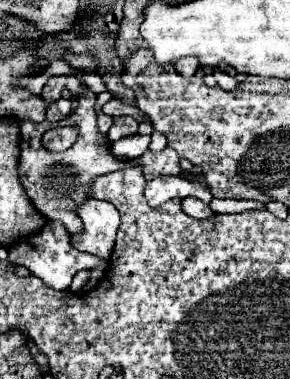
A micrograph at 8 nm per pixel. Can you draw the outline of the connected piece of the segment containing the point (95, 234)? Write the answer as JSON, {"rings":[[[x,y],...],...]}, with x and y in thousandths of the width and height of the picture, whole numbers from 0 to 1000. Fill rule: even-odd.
{"rings":[[[303,525],[276,541],[276,578],[290,583],[290,615],[248,625],[248,646],[331,678],[379,678],[414,599],[407,551],[379,530]]]}

